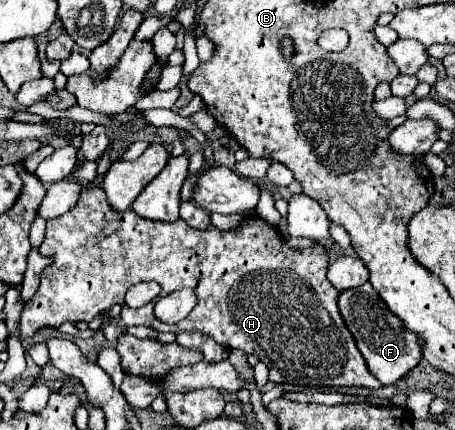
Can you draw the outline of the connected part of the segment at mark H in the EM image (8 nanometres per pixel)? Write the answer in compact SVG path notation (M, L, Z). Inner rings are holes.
M97 185L93 189L83 189L79 201L71 211L61 217L47 221L47 235L39 253L51 257L53 263L45 267L41 275L41 287L23 307L21 313L21 335L33 335L39 327L59 327L61 323L89 323L95 315L103 313L115 303L123 305L129 287L141 281L157 281L161 285L161 295L165 297L173 291L191 287L199 297L197 307L178 324L159 321L153 313L157 299L149 301L139 309L123 305L121 319L127 327L147 325L157 331L199 331L213 337L225 349L241 349L247 355L257 355L269 367L269 381L273 383L293 383L311 387L369 387L379 389L381 383L369 373L363 355L359 353L343 317L337 309L339 291L327 279L329 255L327 249L315 245L313 249L293 251L285 245L281 233L265 223L261 217L247 219L235 231L219 231L215 227L207 231L197 231L185 221L163 223L139 217L133 209L125 213L113 213L105 191Z

